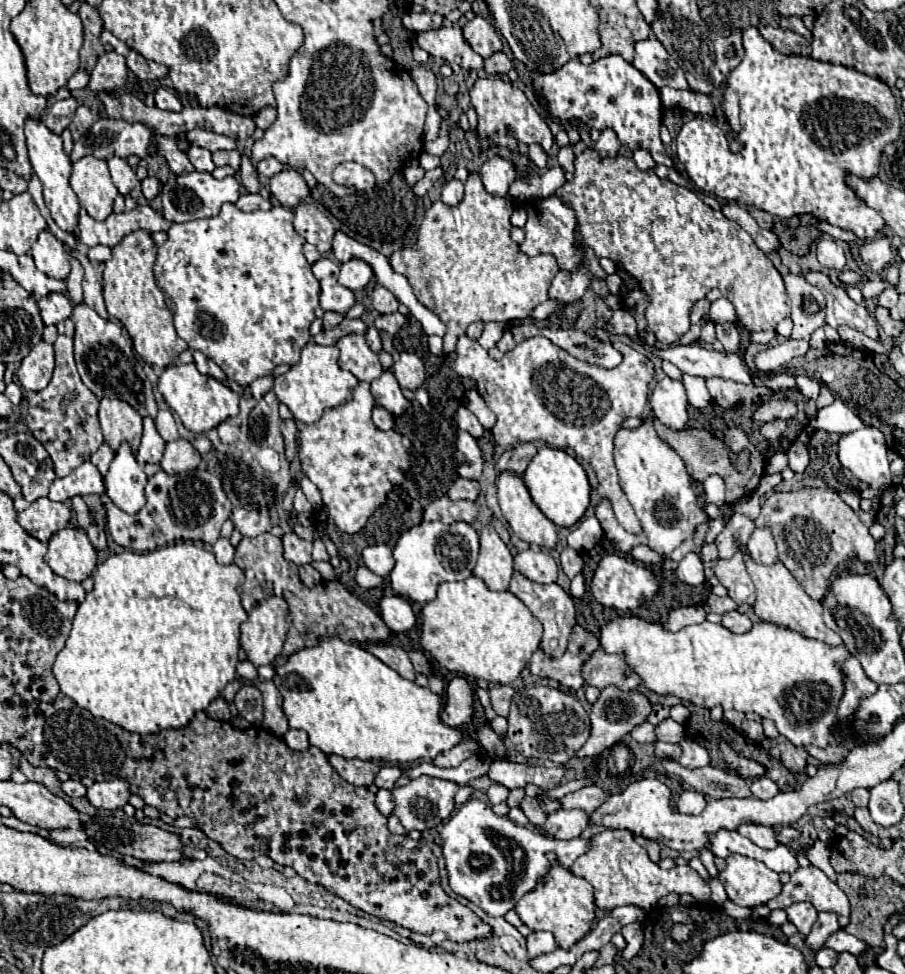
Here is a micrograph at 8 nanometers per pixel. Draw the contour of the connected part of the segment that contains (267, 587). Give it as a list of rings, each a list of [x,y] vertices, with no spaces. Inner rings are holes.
[[[272,533],[244,537],[236,547],[234,565],[238,565],[246,575],[242,585],[242,607],[246,611],[250,611],[256,601],[270,595],[282,595],[288,601],[290,629],[282,649],[282,659],[288,659],[294,651],[300,651],[310,643],[316,643],[318,635],[334,635],[344,643],[388,643],[392,637],[392,631],[386,627],[382,617],[344,589],[340,581],[322,581],[312,589],[304,587],[298,577],[298,567],[282,559],[282,541]]]

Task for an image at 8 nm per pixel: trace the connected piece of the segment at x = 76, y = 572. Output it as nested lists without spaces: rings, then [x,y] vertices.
[[[66,527],[52,535],[46,561],[56,575],[72,581],[84,581],[98,565],[98,551],[90,543],[86,531]]]

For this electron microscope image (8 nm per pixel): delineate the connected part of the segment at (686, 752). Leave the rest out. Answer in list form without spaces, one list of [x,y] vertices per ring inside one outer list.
[[[684,737],[680,741],[682,747],[682,757],[680,757],[680,765],[686,769],[698,769],[698,767],[706,767],[710,763],[708,751],[704,747],[700,747],[698,743],[694,743],[692,739]]]

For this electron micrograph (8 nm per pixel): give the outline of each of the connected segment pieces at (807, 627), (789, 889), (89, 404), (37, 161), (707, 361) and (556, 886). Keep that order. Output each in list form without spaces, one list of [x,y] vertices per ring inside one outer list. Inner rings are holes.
[[[742,549],[744,555],[746,555],[746,567],[748,567],[748,573],[756,585],[756,603],[754,603],[754,613],[760,617],[760,619],[766,619],[770,623],[776,623],[780,627],[786,627],[790,631],[796,631],[804,637],[810,637],[810,639],[818,639],[818,641],[824,641],[828,643],[830,647],[838,647],[842,645],[842,639],[838,633],[830,631],[826,625],[824,625],[824,619],[822,619],[822,603],[820,601],[814,601],[806,595],[806,591],[800,587],[800,583],[790,575],[790,571],[778,561],[776,565],[758,565],[750,559],[748,551]]]
[[[800,867],[782,887],[780,895],[770,899],[768,907],[786,909],[792,905],[792,901],[808,901],[816,907],[816,911],[832,911],[840,919],[850,917],[848,897],[818,867]]]
[[[58,335],[54,341],[56,367],[50,383],[36,393],[28,395],[28,415],[26,425],[32,435],[44,445],[48,455],[54,461],[54,471],[58,477],[70,475],[78,465],[86,463],[94,451],[104,443],[100,423],[98,423],[98,399],[88,387],[84,387],[72,351],[72,339]]]
[[[28,119],[26,121],[26,141],[28,141],[28,155],[30,155],[30,163],[32,169],[36,173],[36,177],[42,181],[44,187],[44,201],[46,207],[50,209],[50,215],[54,219],[54,223],[72,235],[78,235],[78,211],[80,211],[80,201],[76,197],[76,193],[70,189],[70,171],[72,171],[72,161],[70,157],[62,151],[62,139],[58,135],[54,135],[42,121],[38,119]]]
[[[698,343],[690,345],[670,345],[666,349],[644,347],[646,351],[674,363],[680,371],[696,377],[722,377],[740,383],[752,383],[750,369],[740,355],[726,355],[724,351],[706,351]]]
[[[550,855],[552,867],[550,871],[544,875],[542,883],[536,887],[536,891],[526,893],[518,903],[516,903],[516,913],[520,915],[522,923],[528,925],[530,929],[538,931],[550,931],[556,937],[558,947],[562,949],[570,949],[572,945],[576,945],[592,927],[594,921],[594,889],[590,887],[590,883],[586,883],[586,879],[578,879],[574,875],[570,875],[568,869],[558,867],[558,863],[554,861],[554,855]]]

